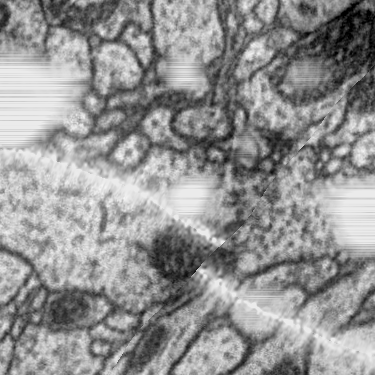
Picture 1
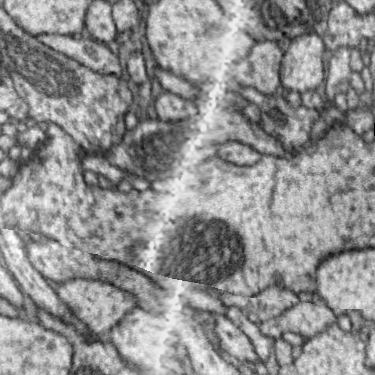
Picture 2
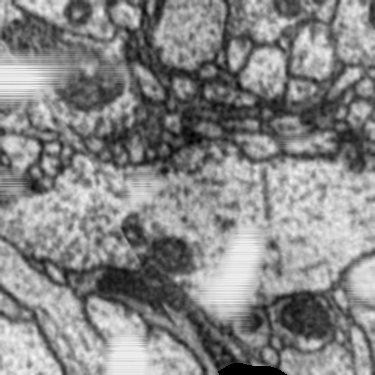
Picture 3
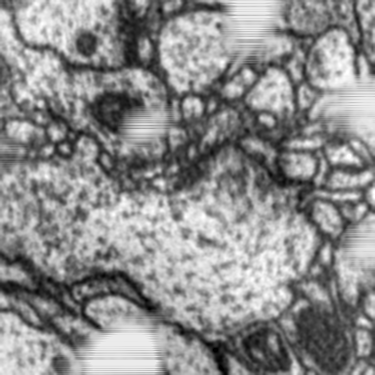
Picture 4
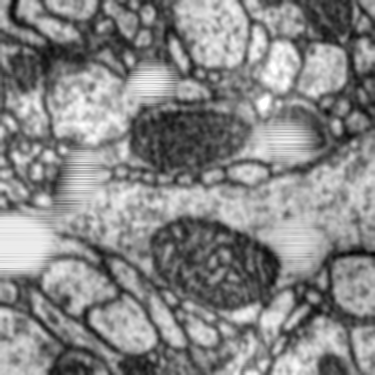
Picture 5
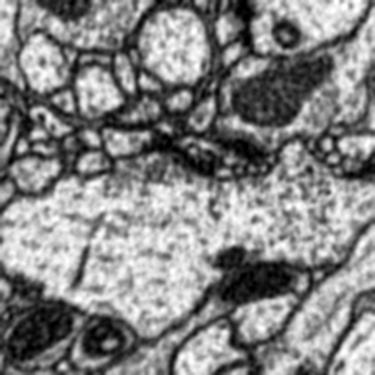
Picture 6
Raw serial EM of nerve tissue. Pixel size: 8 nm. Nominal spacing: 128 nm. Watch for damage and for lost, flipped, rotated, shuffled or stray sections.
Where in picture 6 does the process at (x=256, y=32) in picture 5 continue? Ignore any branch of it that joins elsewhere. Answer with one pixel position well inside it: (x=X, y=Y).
(x=124, y=75)

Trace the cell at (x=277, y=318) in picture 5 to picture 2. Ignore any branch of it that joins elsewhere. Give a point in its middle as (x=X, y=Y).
(x=284, y=352)

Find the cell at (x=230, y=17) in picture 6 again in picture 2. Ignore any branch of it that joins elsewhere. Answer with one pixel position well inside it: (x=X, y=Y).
(x=98, y=17)

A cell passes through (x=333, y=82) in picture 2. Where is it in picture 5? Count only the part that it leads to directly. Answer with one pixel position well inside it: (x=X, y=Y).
(x=365, y=54)

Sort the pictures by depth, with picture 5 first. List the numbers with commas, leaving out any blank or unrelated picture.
5, 2, 1, 3, 6, 4

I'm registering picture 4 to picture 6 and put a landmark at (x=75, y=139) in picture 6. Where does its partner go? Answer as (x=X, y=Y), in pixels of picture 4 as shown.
(x=299, y=137)

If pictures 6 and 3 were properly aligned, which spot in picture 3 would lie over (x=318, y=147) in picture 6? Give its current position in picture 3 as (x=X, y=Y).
(x=69, y=155)

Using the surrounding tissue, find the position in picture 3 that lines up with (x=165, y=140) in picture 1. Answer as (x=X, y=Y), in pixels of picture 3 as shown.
(x=215, y=138)

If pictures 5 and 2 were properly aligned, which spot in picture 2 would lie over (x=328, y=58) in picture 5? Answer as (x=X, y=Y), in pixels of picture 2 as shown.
(x=308, y=51)

